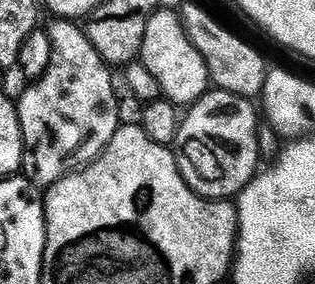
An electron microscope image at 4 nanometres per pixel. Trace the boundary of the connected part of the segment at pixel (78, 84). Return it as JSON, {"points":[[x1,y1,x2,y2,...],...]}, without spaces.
{"points":[[55,20,49,26,53,44,53,60,42,78,32,81,23,95,18,95,17,105,21,132,23,133,22,173,39,188,50,188,62,178,83,169,102,154,120,128,119,99,115,94,115,82,111,79,112,67,89,44,86,29,75,20]]}

